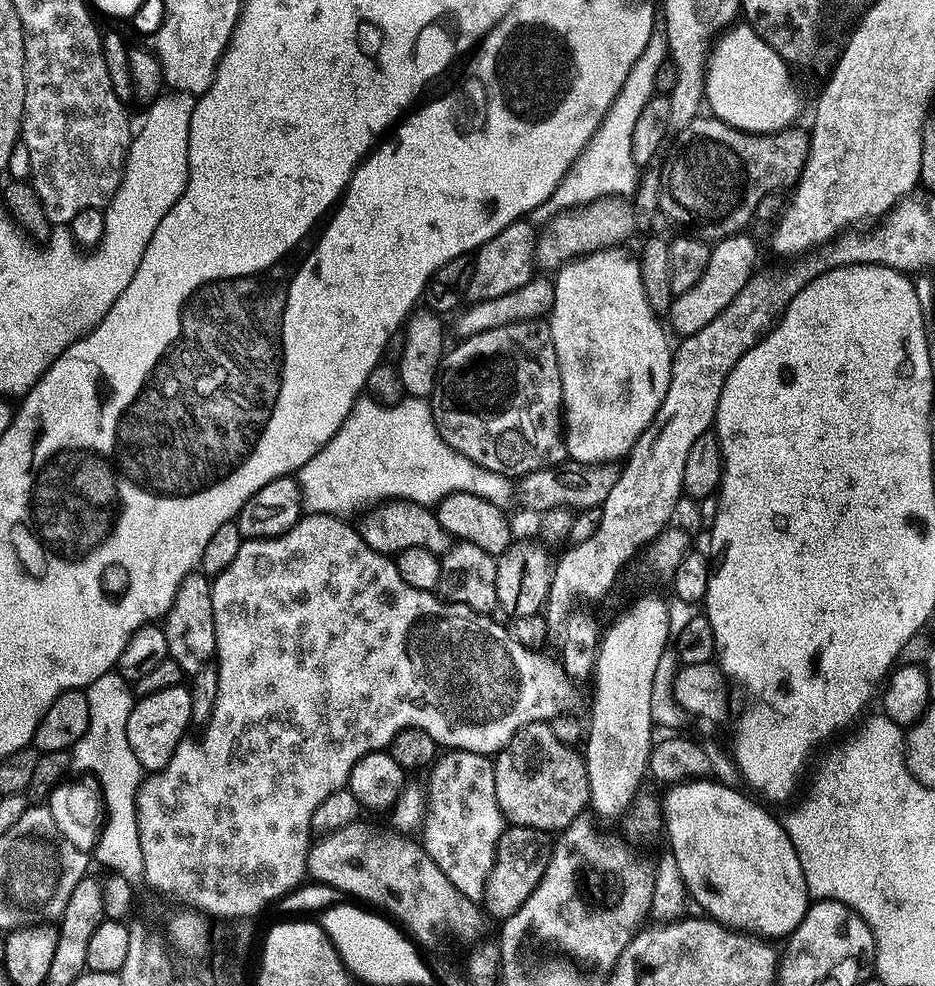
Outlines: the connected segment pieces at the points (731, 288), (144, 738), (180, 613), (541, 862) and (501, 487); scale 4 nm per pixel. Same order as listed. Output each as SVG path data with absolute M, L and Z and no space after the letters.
M748 234L724 236L715 241L712 244L710 262L706 265L702 278L698 278L698 282L694 282L694 286L690 286L686 294L673 299L670 310L666 314L666 320L670 328L670 323L672 323L671 331L673 333L676 331L677 337L683 338L690 334L698 334L702 326L710 326L710 322L714 322L714 318L718 318L718 314L722 314L722 310L726 310L726 306L730 306L730 302L734 302L734 298L742 294L742 286L750 282L752 273L758 268L756 244L746 235Z
M187 687L167 688L139 697L133 703L130 718L126 722L126 738L141 769L148 774L161 772L170 762L174 750L189 735L191 724L190 691Z
M199 570L186 574L178 586L162 627L166 634L169 659L174 660L185 675L193 676L200 672L211 661L216 649L212 580Z
M505 827L484 887L482 908L489 917L497 916L497 921L500 922L507 920L520 909L526 898L530 898L530 894L534 894L542 874L546 874L553 843L553 837L549 833L537 828Z
M361 395L352 413L342 422L338 434L301 466L298 473L303 511L318 516L347 517L367 500L383 502L391 498L413 500L435 506L450 494L478 494L504 508L508 500L509 477L478 466L466 454L454 450L432 421L429 401L405 398L391 406Z

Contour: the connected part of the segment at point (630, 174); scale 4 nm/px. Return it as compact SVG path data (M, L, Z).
M653 31L652 37L646 42L646 48L642 54L638 54L638 60L634 66L630 66L630 74L626 74L626 82L622 82L622 90L614 98L610 110L602 118L598 130L590 138L590 142L578 154L578 158L570 166L570 170L558 182L554 194L542 202L526 219L533 226L543 226L553 216L564 212L567 208L579 208L582 204L589 204L594 200L602 200L606 196L631 197L636 183L640 180L641 165L634 162L634 156L630 154L630 145L634 139L634 126L638 122L638 114L642 114L642 106L650 102L650 98L656 92L656 79L658 70L669 59L668 40L663 31Z

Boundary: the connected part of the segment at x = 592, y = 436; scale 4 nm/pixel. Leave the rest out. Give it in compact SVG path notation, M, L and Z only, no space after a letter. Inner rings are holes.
M617 246L591 252L564 265L554 276L556 293L550 331L564 391L562 431L567 455L578 464L623 461L658 414L670 386L673 349L670 344L668 348L669 333L663 323L656 321L659 319L646 302L637 257L627 256L624 250Z

